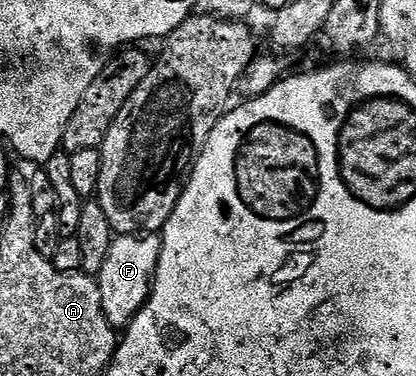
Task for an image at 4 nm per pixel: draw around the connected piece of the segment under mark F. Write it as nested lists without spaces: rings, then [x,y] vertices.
[[[139,234],[136,236],[115,235],[111,249],[104,261],[103,269],[96,277],[100,286],[100,298],[104,314],[115,330],[124,330],[136,318],[154,287],[154,275],[162,253],[162,237],[158,234]]]

